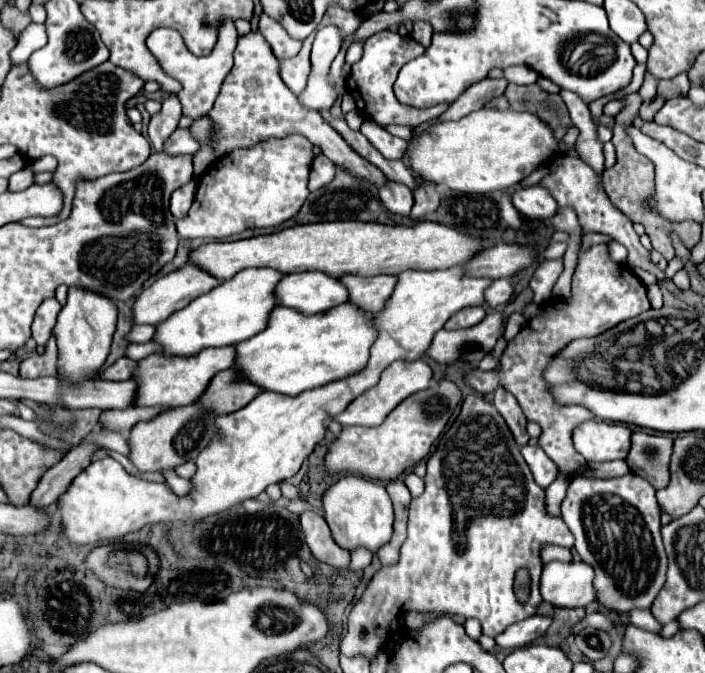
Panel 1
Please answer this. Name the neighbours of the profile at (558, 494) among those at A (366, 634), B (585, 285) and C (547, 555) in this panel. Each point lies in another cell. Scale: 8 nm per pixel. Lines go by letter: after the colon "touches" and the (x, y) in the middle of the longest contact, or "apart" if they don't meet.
A: touches (546, 506)
B: touches (566, 474)
C: apart

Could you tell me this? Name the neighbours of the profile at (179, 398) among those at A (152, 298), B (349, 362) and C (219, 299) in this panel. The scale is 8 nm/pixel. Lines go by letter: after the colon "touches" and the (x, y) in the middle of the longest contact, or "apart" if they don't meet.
A: apart
B: touches (235, 355)
C: touches (194, 354)

